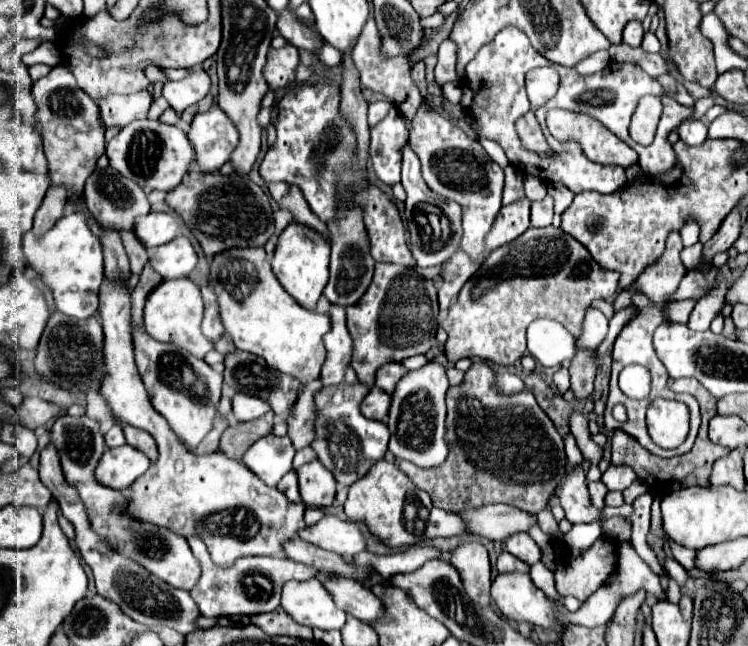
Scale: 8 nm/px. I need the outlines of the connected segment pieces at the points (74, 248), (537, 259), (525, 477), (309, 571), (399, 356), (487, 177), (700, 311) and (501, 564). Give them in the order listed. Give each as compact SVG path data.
M80 211L66 213L40 239L32 231L24 233L24 253L28 263L42 275L54 291L56 309L74 319L88 319L98 311L98 289L104 281L104 255L100 239L90 231L88 217Z
M530 227L514 241L498 247L482 263L476 275L468 279L458 295L456 303L450 307L442 329L448 333L446 357L450 363L458 359L484 359L496 365L514 365L526 351L526 329L536 319L552 319L562 323L574 337L580 337L586 309L594 299L610 299L618 289L618 273L602 269L596 265L588 249L576 241L572 235L556 227Z
M472 363L472 367L470 367L470 369L466 371L466 375L464 375L464 381L462 381L460 385L448 389L448 393L446 393L446 405L448 405L448 421L446 421L446 429L448 429L448 431L446 431L446 441L448 441L450 453L448 453L448 459L446 459L446 463L444 463L442 467L438 467L438 469L420 469L420 467L416 467L416 465L412 465L412 463L406 463L406 461L400 461L398 465L400 465L400 469L404 469L404 473L408 473L408 477L414 481L414 485L418 485L420 489L428 491L430 497L432 497L432 503L434 503L436 507L444 509L444 511L458 513L458 511L462 511L462 509L466 509L466 507L478 507L478 505L482 505L482 503L506 503L506 505L512 505L512 507L516 507L516 509L526 511L526 513L530 513L530 515L536 515L536 513L540 513L540 511L546 507L546 503L548 503L550 497L554 495L556 487L560 485L560 459L564 461L564 455L560 453L560 433L558 433L558 429L554 427L554 423L548 419L548 415L538 407L538 403L536 403L536 399L534 399L534 395L532 395L532 391L530 391L528 387L524 387L520 393L504 395L504 393L500 393L500 391L492 385L492 381L496 381L496 371L494 371L490 365L486 365L486 363Z
M188 537L188 543L202 565L202 577L190 595L198 603L204 617L240 617L268 613L280 605L280 593L286 581L306 581L318 573L316 569L296 563L288 557L240 557L230 567L218 567L212 565L212 557L200 537Z
M378 263L368 291L356 305L346 307L346 317L348 331L354 339L352 369L360 383L374 385L374 373L384 363L426 355L430 351L438 329L436 285L416 267Z
M422 105L412 121L412 131L408 139L410 147L416 151L422 163L422 177L426 185L446 199L454 199L462 207L462 241L458 251L466 253L472 261L484 261L486 257L486 235L490 233L494 219L500 211L504 171L494 163L482 145L468 137L458 125L442 117L438 111Z
M720 281L712 287L712 291L708 295L698 299L698 303L690 315L690 321L688 321L690 329L694 329L694 331L710 329L710 323L714 321L714 317L720 315L722 307L724 307L724 297L726 297L726 291L730 289L730 285L732 285L730 281Z
M502 551L502 553L498 555L496 569L498 569L500 573L514 573L514 571L528 573L528 571L530 571L530 565L528 565L528 563L524 563L524 561L520 561L518 557L510 555L508 551Z

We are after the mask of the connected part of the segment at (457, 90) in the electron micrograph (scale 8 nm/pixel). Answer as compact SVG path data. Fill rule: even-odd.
M450 81L450 83L446 83L446 85L442 87L442 93L444 93L444 97L446 97L450 103L460 105L460 101L462 101L462 87L460 87L460 81Z

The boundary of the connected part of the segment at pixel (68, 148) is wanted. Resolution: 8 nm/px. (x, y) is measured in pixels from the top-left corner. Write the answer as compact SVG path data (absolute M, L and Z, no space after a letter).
M56 65L52 71L32 85L32 97L36 103L36 127L44 139L44 153L48 159L48 173L52 185L62 185L68 191L68 199L80 199L84 191L84 181L92 175L98 157L104 153L104 123L100 121L100 111L96 103L76 87L74 75L66 65Z

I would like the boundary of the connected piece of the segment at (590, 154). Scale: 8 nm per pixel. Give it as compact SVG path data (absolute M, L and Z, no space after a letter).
M552 109L548 113L546 123L548 123L550 133L558 141L576 141L590 161L596 161L596 163L602 163L602 165L620 165L620 167L630 167L630 165L638 163L636 153L624 141L620 141L604 125L600 125L600 121L596 121L594 117L588 117L586 113L572 113L572 111L564 111L564 109Z

